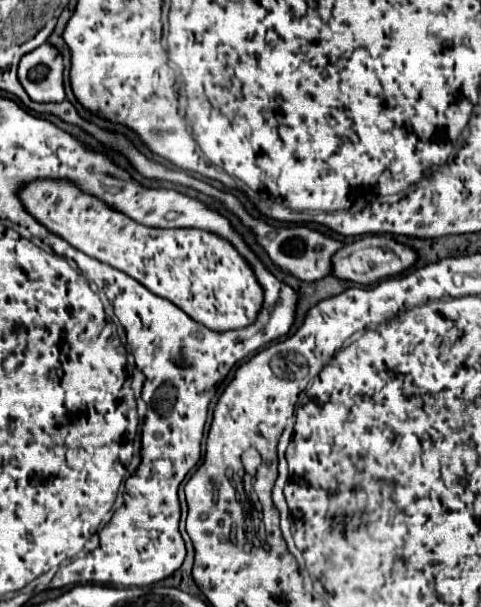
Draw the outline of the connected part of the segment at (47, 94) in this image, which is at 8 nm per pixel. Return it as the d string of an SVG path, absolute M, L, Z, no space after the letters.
M51 44L25 54L19 62L17 78L33 102L63 102L63 60Z

